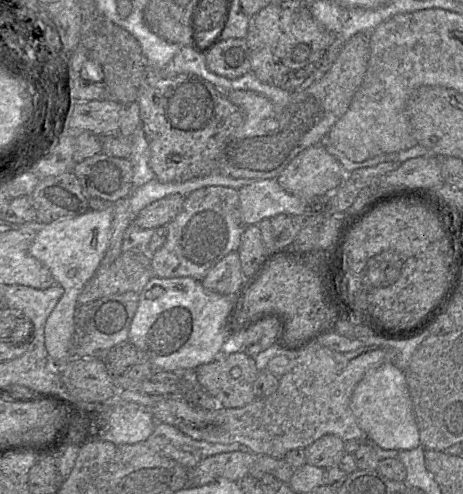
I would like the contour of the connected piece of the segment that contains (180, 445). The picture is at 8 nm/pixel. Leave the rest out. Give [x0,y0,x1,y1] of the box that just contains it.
[144,422,252,469]

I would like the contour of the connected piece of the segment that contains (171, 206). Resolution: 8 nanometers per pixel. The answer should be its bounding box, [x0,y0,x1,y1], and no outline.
[133,195,185,229]

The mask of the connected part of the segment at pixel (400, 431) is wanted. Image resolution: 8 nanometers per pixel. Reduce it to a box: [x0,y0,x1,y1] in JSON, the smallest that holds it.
[350,362,420,450]

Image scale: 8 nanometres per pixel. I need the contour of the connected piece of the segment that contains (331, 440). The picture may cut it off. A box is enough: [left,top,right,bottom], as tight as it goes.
[304,435,345,469]

